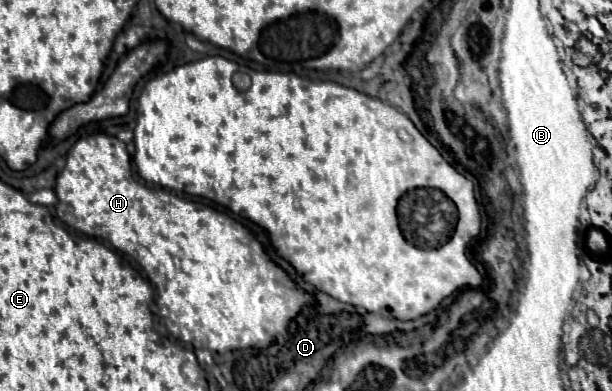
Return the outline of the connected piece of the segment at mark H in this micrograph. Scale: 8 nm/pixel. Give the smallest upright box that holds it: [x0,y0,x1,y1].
[56,134,314,352]

